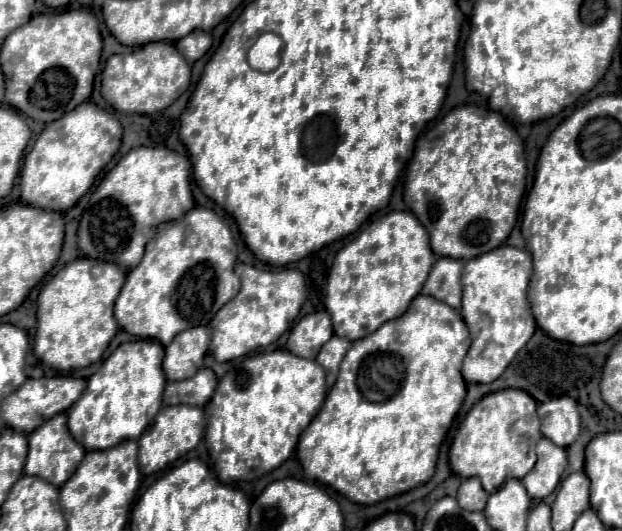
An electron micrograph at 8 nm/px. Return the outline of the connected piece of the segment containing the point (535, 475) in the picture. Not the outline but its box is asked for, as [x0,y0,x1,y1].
[521,438,567,500]

